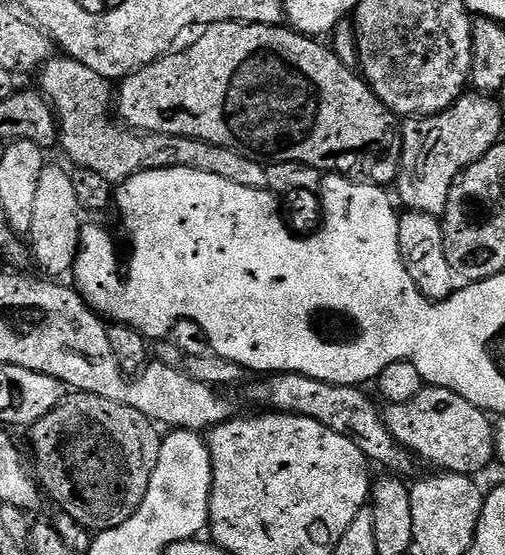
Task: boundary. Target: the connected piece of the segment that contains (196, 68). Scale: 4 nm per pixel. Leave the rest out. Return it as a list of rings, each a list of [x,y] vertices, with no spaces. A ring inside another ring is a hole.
[[[237,21],[233,23],[211,23],[202,33],[203,35],[191,47],[186,47],[183,51],[175,50],[173,53],[167,53],[154,63],[141,67],[133,75],[127,75],[125,79],[121,80],[116,91],[116,109],[123,124],[139,133],[175,135],[176,137],[199,139],[205,143],[239,151],[241,155],[248,155],[251,159],[265,161],[267,164],[296,161],[297,163],[317,167],[323,173],[337,172],[339,170],[338,159],[344,158],[345,155],[351,155],[352,158],[358,159],[369,147],[383,147],[386,150],[386,175],[390,178],[390,181],[397,180],[398,164],[402,157],[402,137],[399,120],[394,112],[389,111],[378,100],[376,93],[368,86],[361,74],[351,64],[345,63],[327,44],[325,47],[322,44],[325,42],[309,35],[303,35],[301,31],[295,31],[286,25],[269,27],[259,23],[239,23]]]

